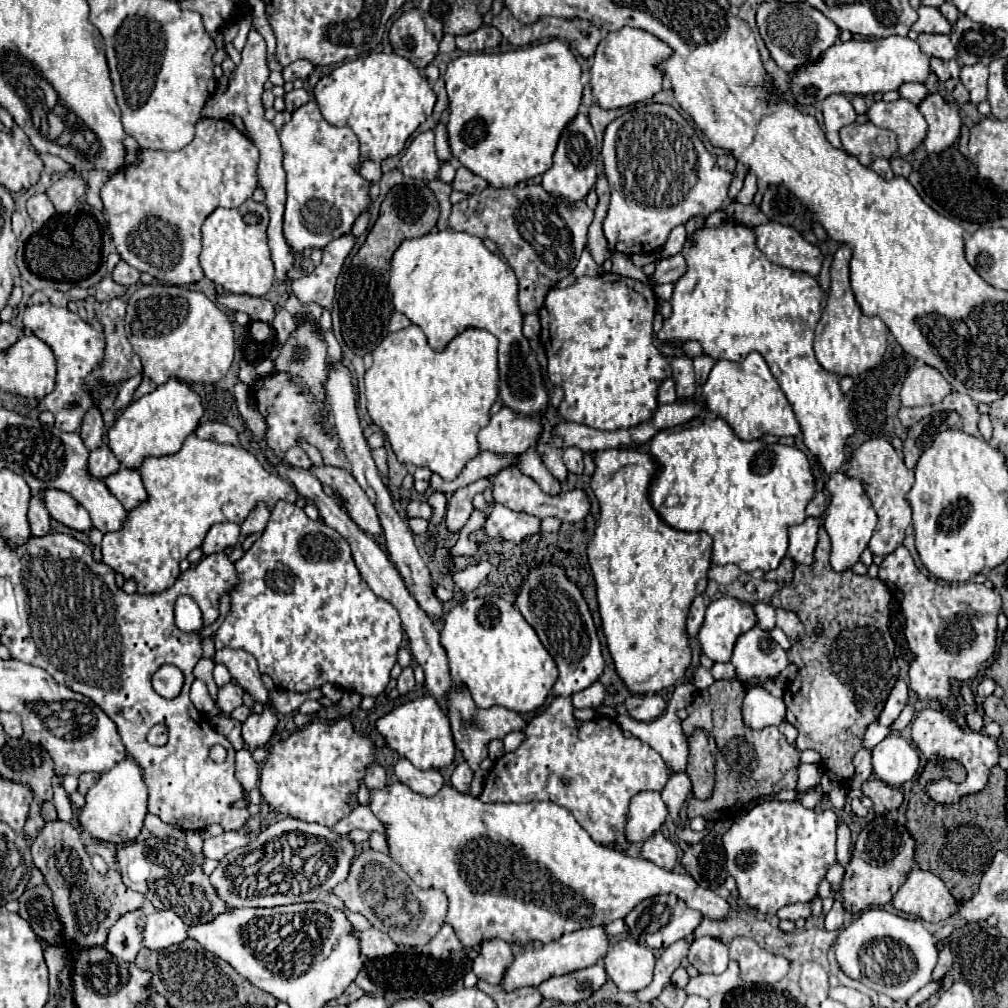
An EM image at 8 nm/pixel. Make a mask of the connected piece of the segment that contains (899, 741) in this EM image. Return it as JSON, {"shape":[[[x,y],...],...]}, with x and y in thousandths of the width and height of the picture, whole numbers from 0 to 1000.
{"shape":[[[882,728],[866,742],[866,766],[884,780],[894,780],[912,764],[912,748],[896,730]]]}

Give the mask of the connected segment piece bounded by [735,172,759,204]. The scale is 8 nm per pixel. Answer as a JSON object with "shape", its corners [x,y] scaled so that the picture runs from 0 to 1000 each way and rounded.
{"shape":[[[741,173],[739,175],[739,183],[737,183],[737,187],[735,187],[735,190],[731,192],[731,196],[729,196],[729,200],[733,200],[733,202],[745,202],[747,200],[747,194],[749,194],[749,190],[753,188],[753,183],[751,183],[751,177],[749,177],[749,173]]]}

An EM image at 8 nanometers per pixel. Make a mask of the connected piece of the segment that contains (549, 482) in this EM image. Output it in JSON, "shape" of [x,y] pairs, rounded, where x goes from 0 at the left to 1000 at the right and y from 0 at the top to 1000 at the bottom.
{"shape":[[[525,444],[513,458],[511,462],[525,474],[529,474],[543,490],[555,490],[557,484],[555,484],[555,476],[551,476],[547,472],[547,468],[541,464],[537,452],[533,450],[531,444]]]}

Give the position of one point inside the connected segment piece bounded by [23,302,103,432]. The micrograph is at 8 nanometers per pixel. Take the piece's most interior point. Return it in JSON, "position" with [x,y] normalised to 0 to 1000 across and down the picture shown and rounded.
{"position":[78,345]}

